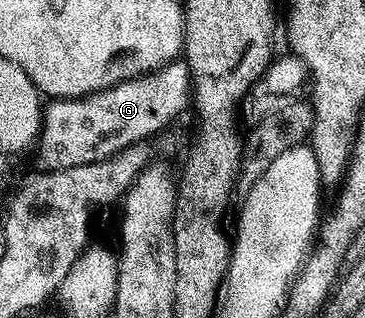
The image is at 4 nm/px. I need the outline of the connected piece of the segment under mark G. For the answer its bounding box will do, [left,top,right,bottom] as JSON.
[35,60,193,170]

